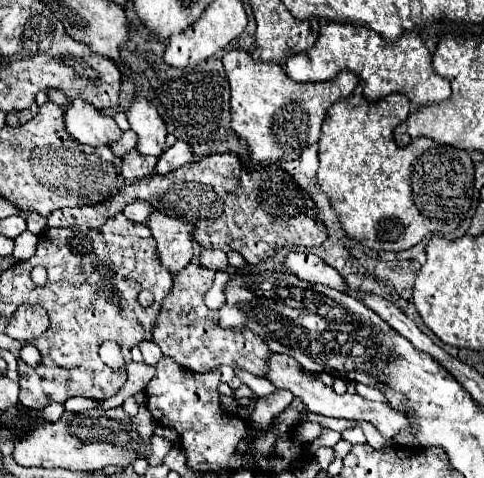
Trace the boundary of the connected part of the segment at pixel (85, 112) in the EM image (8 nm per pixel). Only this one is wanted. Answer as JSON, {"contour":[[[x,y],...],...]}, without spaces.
{"contour":[[[75,97],[69,101],[63,119],[67,133],[79,143],[91,147],[109,145],[117,141],[117,137],[121,137],[121,129],[117,127],[113,117],[105,111],[93,109],[93,105],[83,97]]]}

